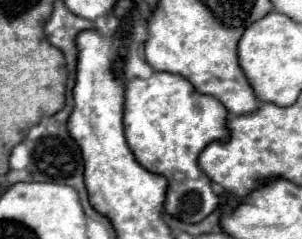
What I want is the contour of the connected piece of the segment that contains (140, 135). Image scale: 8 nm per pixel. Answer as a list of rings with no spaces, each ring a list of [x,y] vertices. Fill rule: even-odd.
[[[154,73],[150,79],[132,79],[124,91],[124,131],[136,161],[150,173],[168,179],[164,213],[184,221],[200,223],[218,205],[220,195],[200,171],[196,159],[212,139],[228,139],[228,111],[210,95],[194,91],[188,79],[174,73]]]

